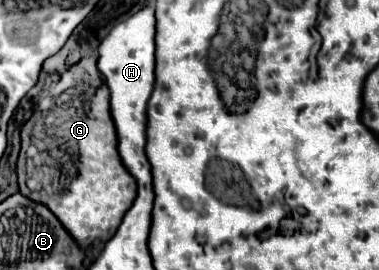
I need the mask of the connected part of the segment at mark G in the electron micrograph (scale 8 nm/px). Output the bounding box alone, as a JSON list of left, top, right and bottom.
[17,57,137,249]

